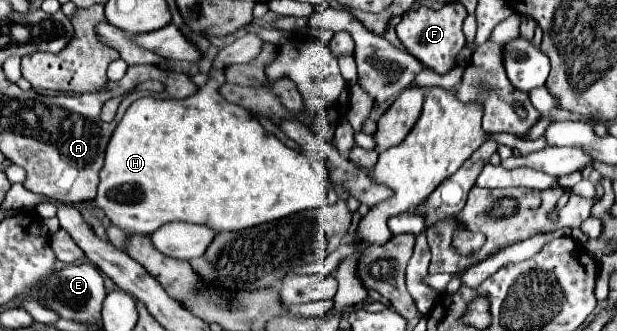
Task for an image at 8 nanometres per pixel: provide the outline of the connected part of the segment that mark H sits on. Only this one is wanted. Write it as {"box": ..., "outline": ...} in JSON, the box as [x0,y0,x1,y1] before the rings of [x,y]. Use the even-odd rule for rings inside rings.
{"box":[97,33,327,235],"outline":[[[247,33],[219,51],[209,71],[209,81],[195,95],[177,101],[143,97],[125,111],[111,135],[97,193],[97,207],[105,211],[111,223],[119,225],[127,235],[151,235],[161,225],[173,221],[197,223],[213,231],[241,231],[327,205],[327,187],[313,171],[309,159],[281,143],[273,133],[267,135],[265,127],[247,109],[229,103],[219,95],[219,87],[225,83],[223,69],[233,63],[251,61],[261,47],[263,41],[257,35]]]}

